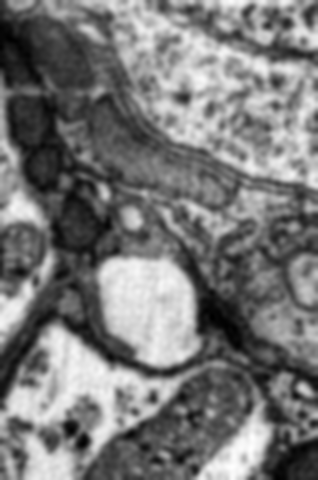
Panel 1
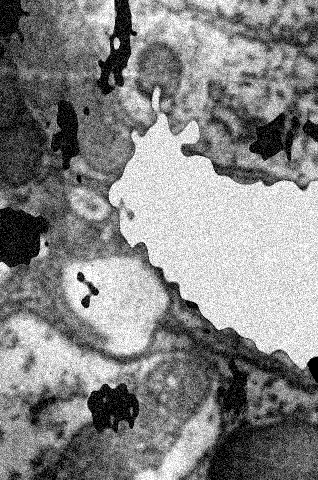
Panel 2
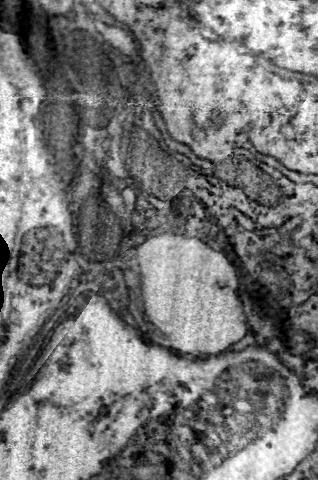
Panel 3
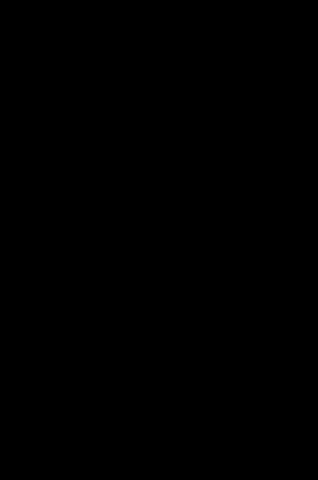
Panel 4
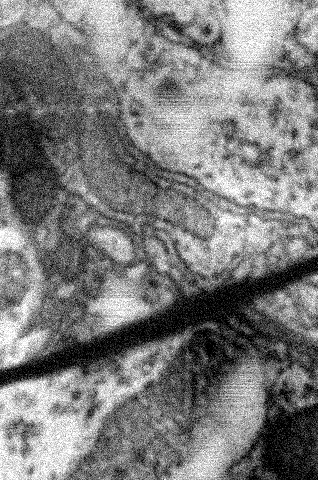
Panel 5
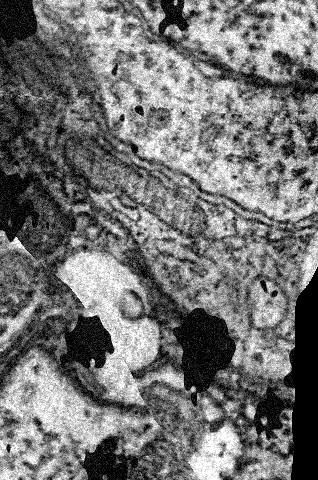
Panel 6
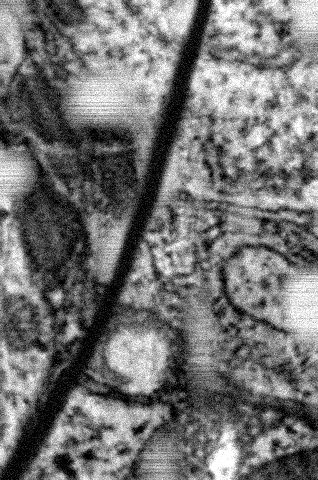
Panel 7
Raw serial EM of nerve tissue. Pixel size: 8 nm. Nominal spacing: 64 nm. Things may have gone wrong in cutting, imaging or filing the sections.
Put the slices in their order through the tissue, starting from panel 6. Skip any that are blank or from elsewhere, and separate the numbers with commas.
6, 3, 1, 5, 2, 7

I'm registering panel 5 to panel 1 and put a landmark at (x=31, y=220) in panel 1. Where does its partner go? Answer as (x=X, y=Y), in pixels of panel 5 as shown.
(x=23, y=246)

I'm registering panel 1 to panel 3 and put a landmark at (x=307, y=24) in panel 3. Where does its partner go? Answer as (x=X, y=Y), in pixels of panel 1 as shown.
(x=275, y=2)

